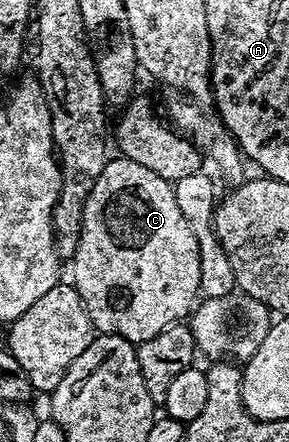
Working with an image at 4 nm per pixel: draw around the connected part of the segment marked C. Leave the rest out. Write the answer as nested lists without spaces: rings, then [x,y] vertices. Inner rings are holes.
[[[113,156],[106,163],[106,167],[102,167],[102,175],[98,175],[98,179],[84,204],[80,242],[76,248],[75,257],[71,258],[70,265],[72,265],[71,284],[76,286],[78,295],[88,312],[88,317],[92,321],[93,330],[100,335],[106,333],[118,335],[122,339],[133,343],[154,339],[154,335],[158,335],[158,331],[183,322],[191,314],[198,298],[201,296],[198,239],[194,237],[194,231],[190,229],[190,223],[186,223],[186,215],[182,215],[182,210],[178,208],[178,199],[176,198],[173,182],[162,179],[162,175],[154,175],[154,171],[150,171],[150,167],[142,167],[142,163],[134,163],[134,159],[129,157]]]

